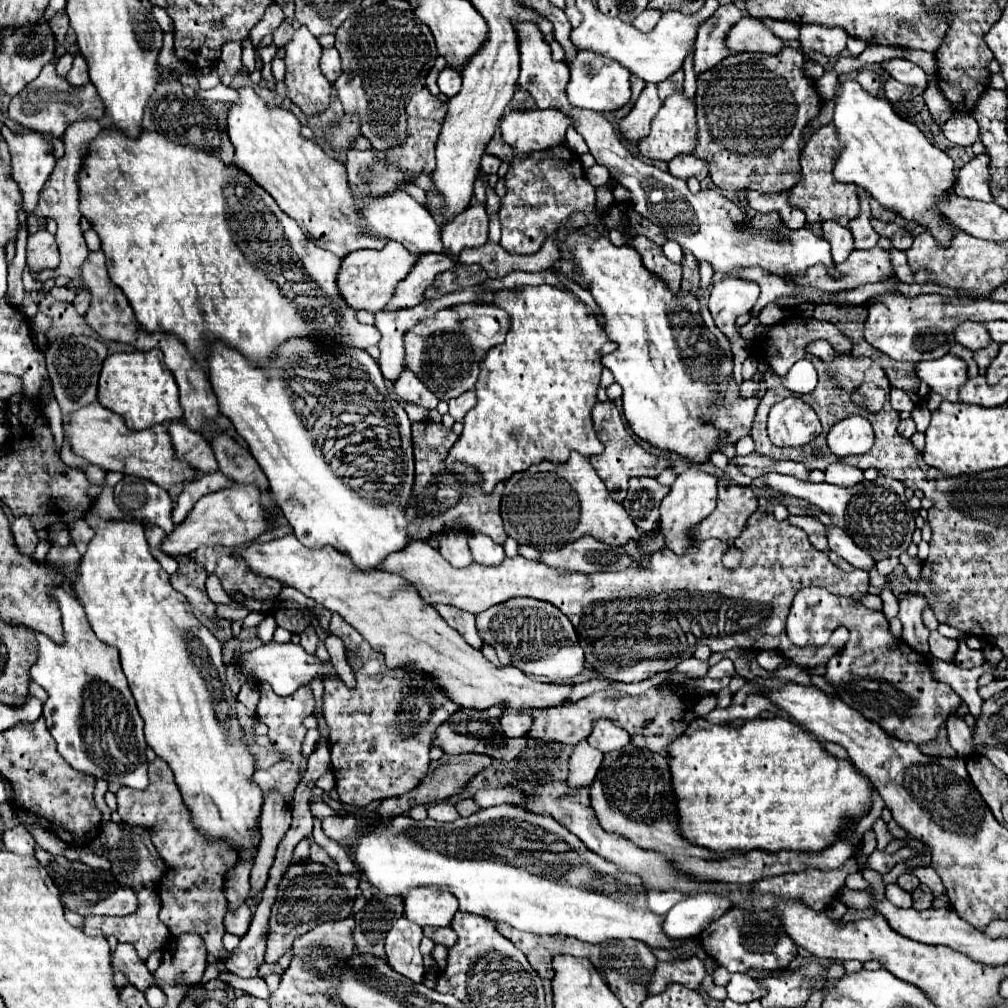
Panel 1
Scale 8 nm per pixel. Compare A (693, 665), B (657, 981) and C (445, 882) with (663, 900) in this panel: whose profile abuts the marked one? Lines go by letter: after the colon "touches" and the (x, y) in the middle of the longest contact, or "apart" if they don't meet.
A: apart
B: apart
C: touches (650, 908)

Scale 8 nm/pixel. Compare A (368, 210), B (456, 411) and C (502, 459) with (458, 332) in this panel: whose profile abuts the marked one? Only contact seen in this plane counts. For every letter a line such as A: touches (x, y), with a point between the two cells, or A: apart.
A: apart
B: touches (460, 394)
C: touches (495, 345)

